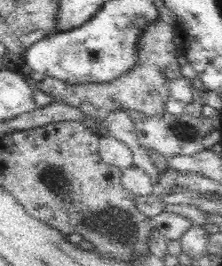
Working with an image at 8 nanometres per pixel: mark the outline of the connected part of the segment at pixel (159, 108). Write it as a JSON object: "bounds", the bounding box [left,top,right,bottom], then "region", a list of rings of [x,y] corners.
{"bounds":[37,17,179,118],"region":[[[158,17],[140,34],[137,48],[137,65],[131,67],[123,77],[111,83],[67,83],[54,77],[45,76],[37,85],[37,90],[51,95],[55,103],[64,103],[71,107],[78,107],[81,113],[90,117],[106,118],[111,111],[141,111],[146,116],[159,115],[166,111],[165,103],[170,96],[170,80],[163,75],[163,71],[172,65],[178,57],[174,39],[179,35],[178,27],[164,23]]]}

